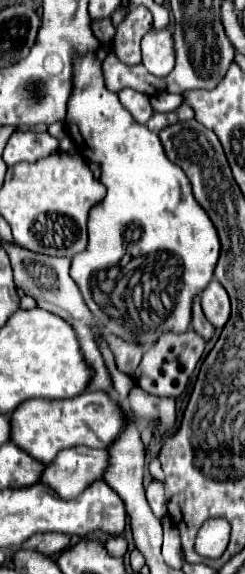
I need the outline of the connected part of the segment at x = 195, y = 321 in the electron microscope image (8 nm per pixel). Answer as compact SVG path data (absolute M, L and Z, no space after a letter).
M196 297L194 307L192 307L192 329L204 337L204 341L210 341L210 337L214 335L214 327L208 323L208 319L204 317L202 309L200 309L200 301Z

